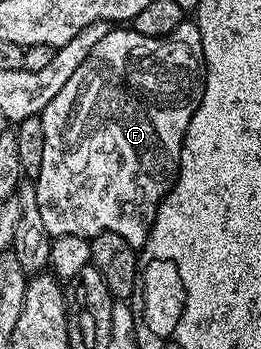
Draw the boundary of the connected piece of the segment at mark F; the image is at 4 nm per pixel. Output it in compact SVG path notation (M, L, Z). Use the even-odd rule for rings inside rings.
M185 21L161 39L154 37L142 37L142 33L131 29L109 29L106 37L90 49L86 61L74 69L74 77L62 85L62 93L46 105L46 109L40 115L42 121L42 133L46 133L46 149L42 149L42 169L34 181L36 184L36 196L38 197L38 213L42 213L42 221L46 224L48 234L57 235L83 235L91 237L101 235L109 231L118 233L118 237L126 237L130 245L137 249L143 248L144 242L148 240L150 229L154 225L156 210L160 202L168 195L168 190L176 182L176 175L180 172L180 154L186 137L186 129L190 125L190 117L198 109L198 105L204 96L204 50L202 49L202 37L200 30L196 28L195 22Z

